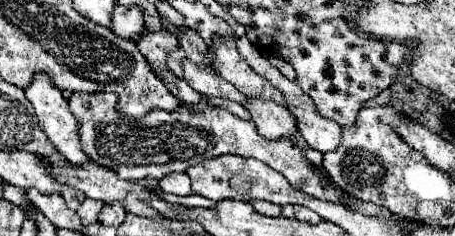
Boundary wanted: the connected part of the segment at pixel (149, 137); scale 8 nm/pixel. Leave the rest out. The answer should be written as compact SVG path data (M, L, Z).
M73 93L69 99L69 109L79 121L79 137L87 157L97 165L115 171L121 179L143 181L147 175L161 179L163 175L187 171L189 167L217 155L241 155L263 161L271 169L279 171L291 183L291 187L307 195L337 203L347 197L347 193L337 187L321 187L317 171L311 169L313 165L293 143L267 141L265 137L259 137L251 121L239 119L223 107L211 107L207 103L183 103L177 111L171 113L163 109L151 109L151 113L141 117L137 123L137 119L123 117L123 113L115 111L117 101L119 97L115 97L115 93Z

